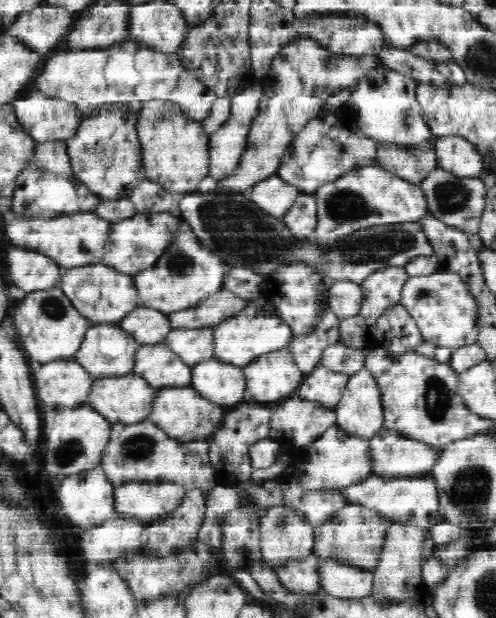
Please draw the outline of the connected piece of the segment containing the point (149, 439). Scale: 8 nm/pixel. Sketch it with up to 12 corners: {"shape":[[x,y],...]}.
{"shape":[[150,418],[112,423],[101,467],[118,488],[216,486],[209,441]]}

